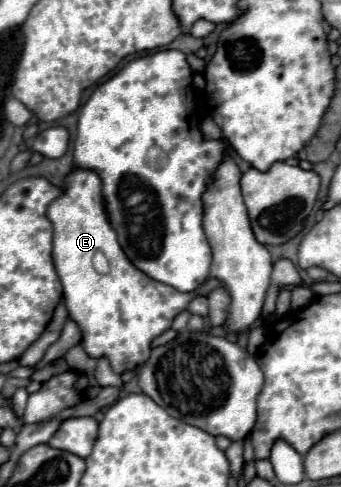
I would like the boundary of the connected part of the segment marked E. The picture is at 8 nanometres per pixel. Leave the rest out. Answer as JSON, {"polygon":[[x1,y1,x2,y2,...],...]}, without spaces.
{"polygon":[[76,170,64,178,64,188,62,194,48,206,46,212,48,220,54,226,54,244,52,244,52,258,54,258,54,268,60,276,62,288,64,288,64,300,66,300,66,310,70,318,80,326,84,338,82,346,84,350,94,356,108,356,112,370,116,374,122,374,124,370,130,370,134,366,142,366,148,356,150,356,150,342,154,336,166,332,174,320,176,314,188,308,192,294,184,294,160,284,152,278,148,278,144,272,140,272,122,252,116,232,112,230,106,210,104,210,104,198,100,194,100,178,92,174,92,170]]}

